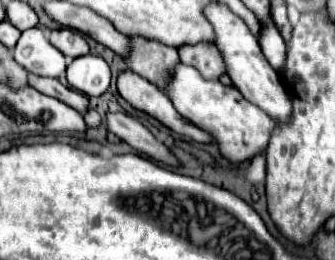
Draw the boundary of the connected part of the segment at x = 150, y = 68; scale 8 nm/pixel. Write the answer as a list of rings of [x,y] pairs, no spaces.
[[[131,37],[133,49],[127,57],[129,67],[145,77],[147,81],[165,89],[165,81],[173,75],[173,65],[179,63],[177,49],[161,45],[157,41],[147,41],[143,37]]]

